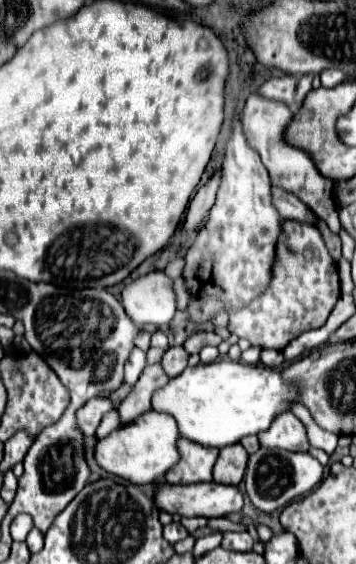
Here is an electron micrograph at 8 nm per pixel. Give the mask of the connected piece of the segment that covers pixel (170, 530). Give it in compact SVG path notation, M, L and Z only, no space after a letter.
M171 523L171 525L165 525L163 527L163 537L171 543L171 545L175 545L177 541L181 541L181 539L185 539L189 533L187 533L187 529L181 525L181 523Z

